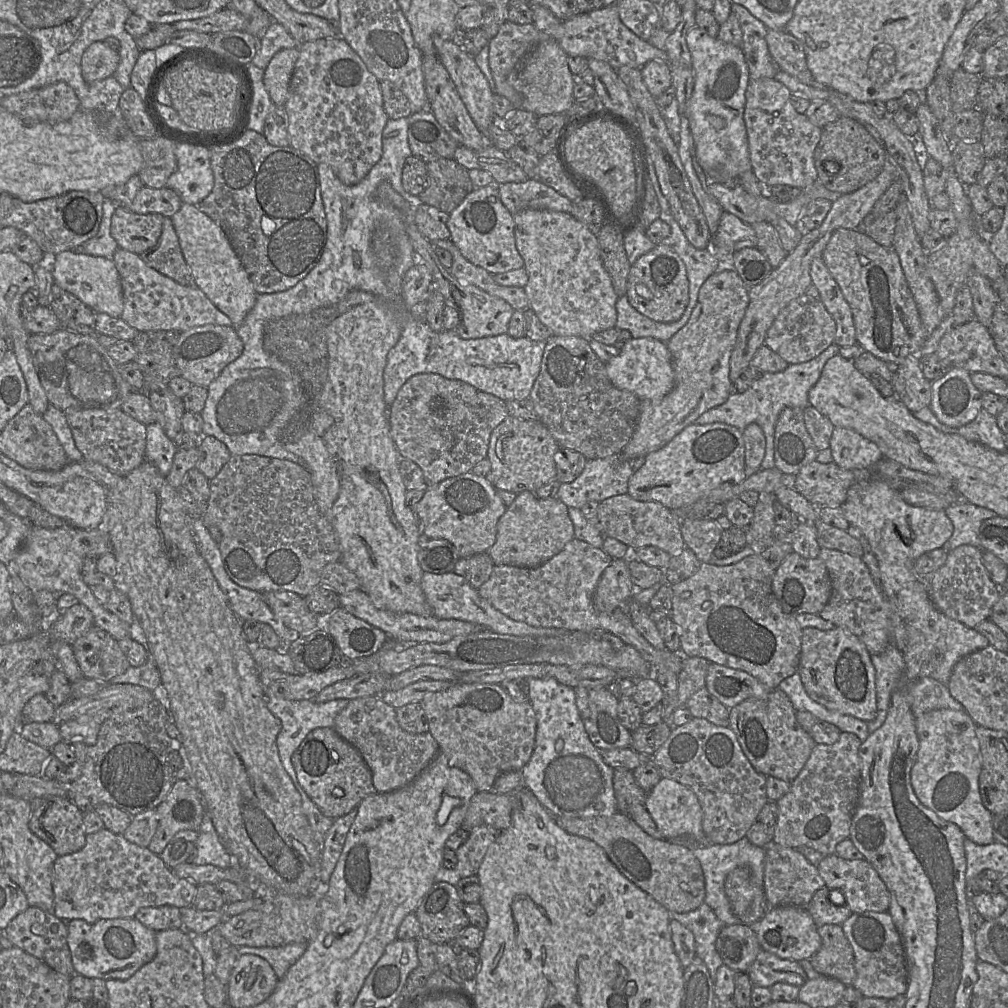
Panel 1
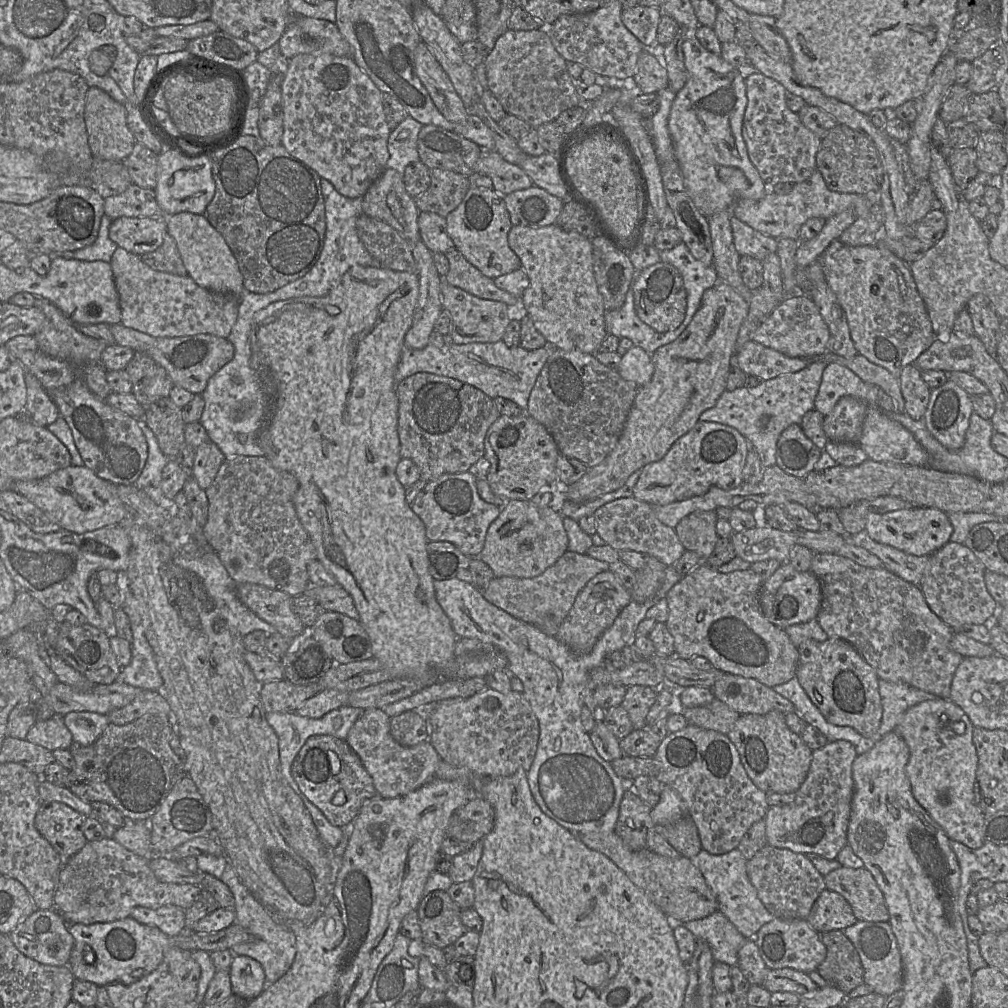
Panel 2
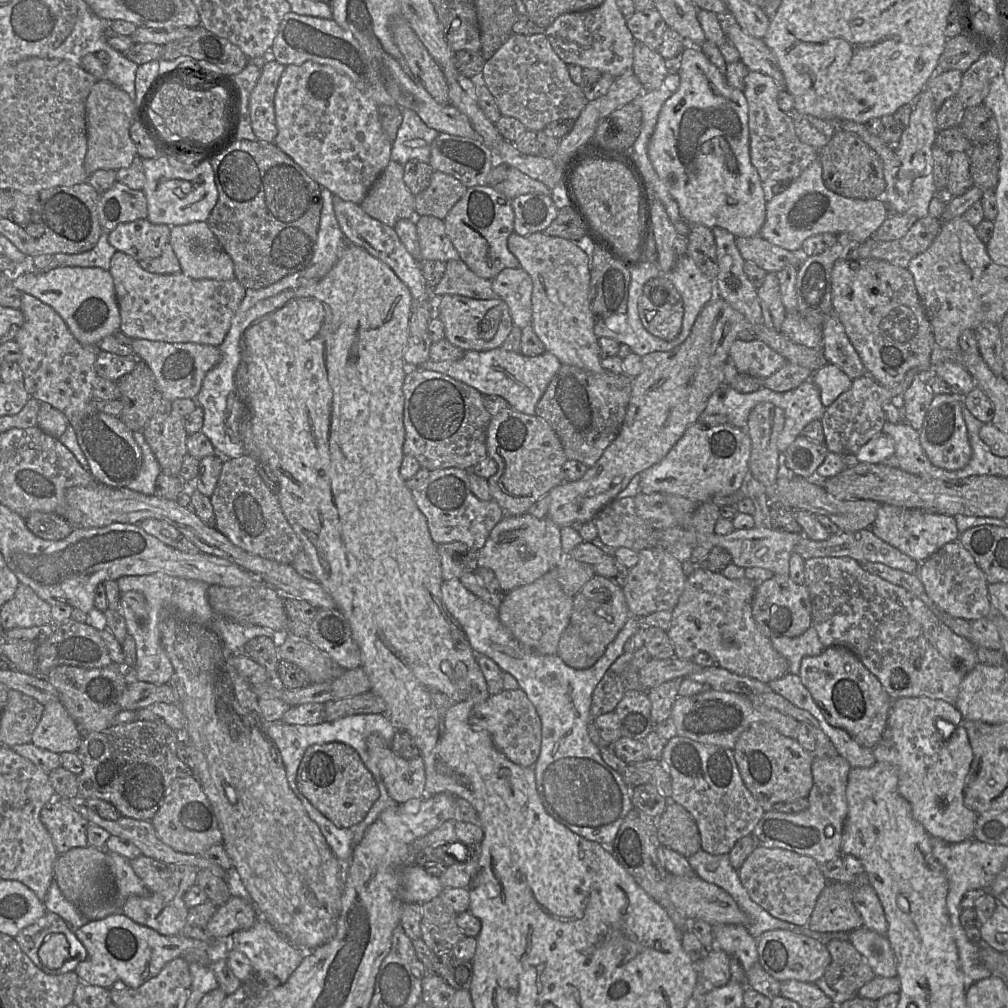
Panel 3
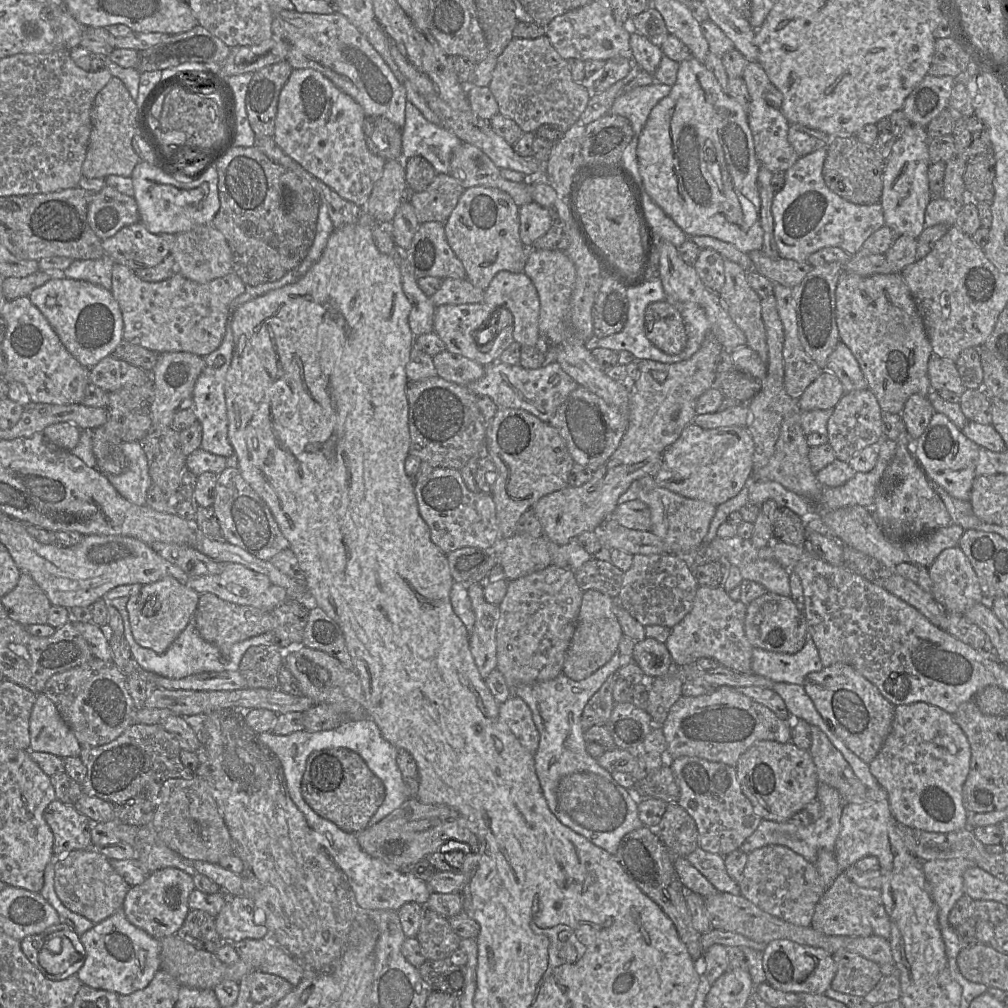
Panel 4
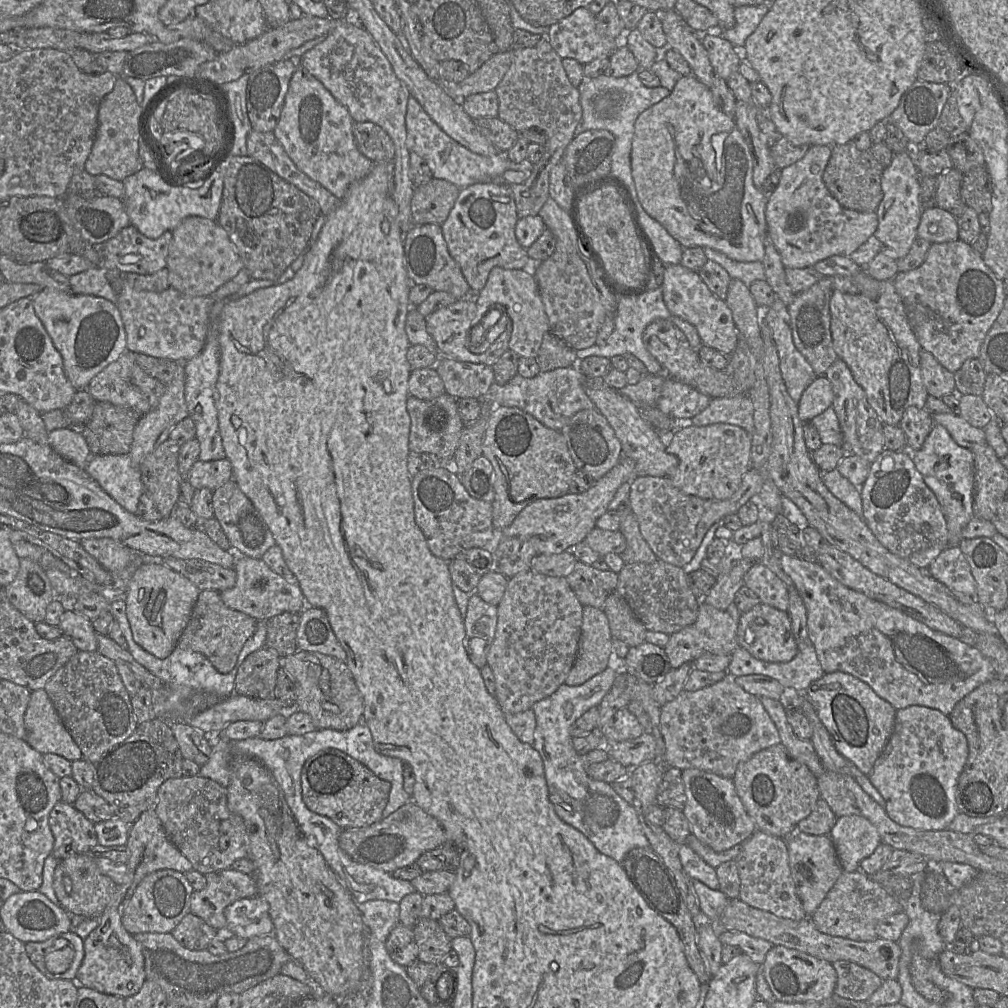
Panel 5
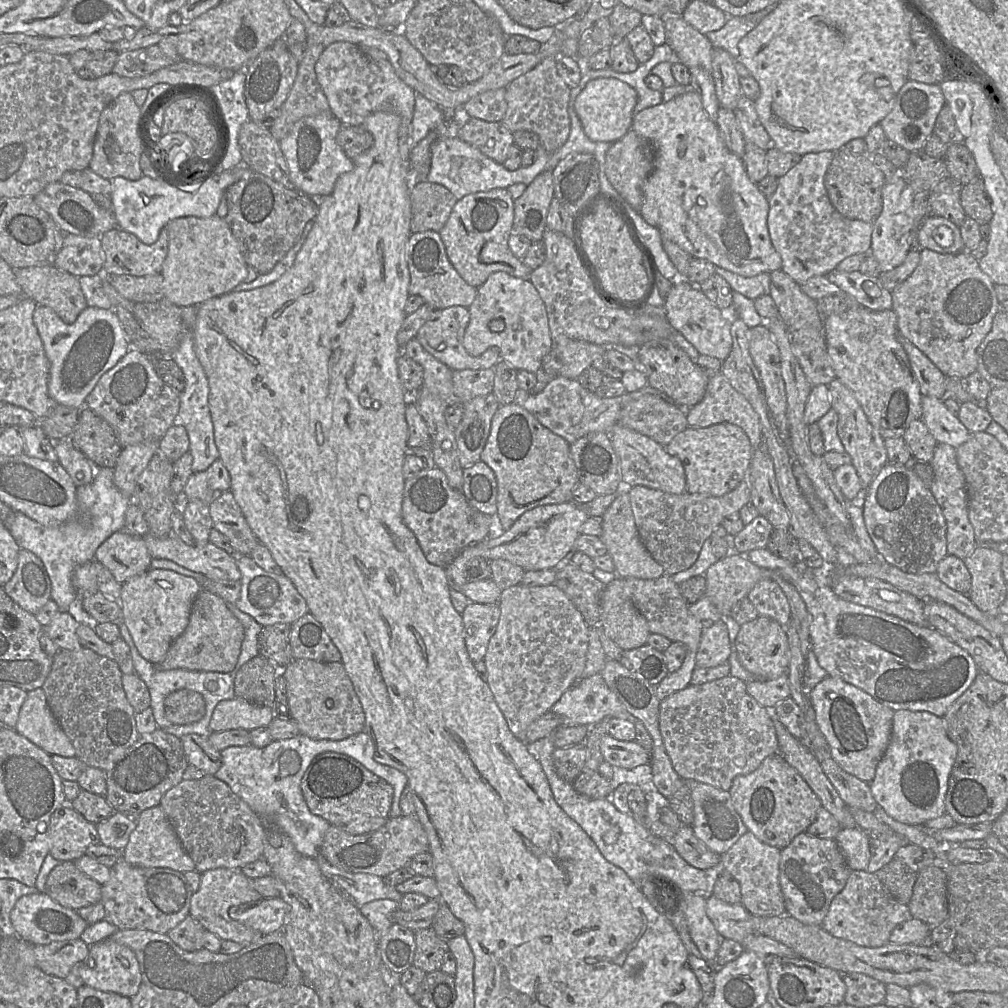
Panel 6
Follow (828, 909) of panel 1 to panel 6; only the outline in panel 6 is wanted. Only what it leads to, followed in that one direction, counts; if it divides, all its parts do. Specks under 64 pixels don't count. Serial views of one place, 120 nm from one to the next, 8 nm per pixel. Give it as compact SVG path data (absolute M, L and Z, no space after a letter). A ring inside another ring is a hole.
M851 871L844 888L831 901L821 927L834 937L859 946L877 948L889 943L892 931L910 919L908 905L895 900L875 874Z

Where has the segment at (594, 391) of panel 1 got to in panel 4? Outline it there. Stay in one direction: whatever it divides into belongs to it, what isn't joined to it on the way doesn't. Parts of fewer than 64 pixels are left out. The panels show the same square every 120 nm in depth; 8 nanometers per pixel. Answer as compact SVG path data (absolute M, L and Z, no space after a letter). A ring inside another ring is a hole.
M578 386L559 406L549 424L563 438L574 463L595 471L619 446L627 429L628 419L593 392Z

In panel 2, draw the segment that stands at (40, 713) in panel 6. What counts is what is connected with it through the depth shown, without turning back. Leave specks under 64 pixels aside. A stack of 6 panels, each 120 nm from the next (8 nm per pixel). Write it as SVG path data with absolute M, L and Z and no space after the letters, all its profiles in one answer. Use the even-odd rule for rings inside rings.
M59 715L47 720L37 720L30 728L26 739L50 751L69 749L73 742L72 734L66 727L63 716Z

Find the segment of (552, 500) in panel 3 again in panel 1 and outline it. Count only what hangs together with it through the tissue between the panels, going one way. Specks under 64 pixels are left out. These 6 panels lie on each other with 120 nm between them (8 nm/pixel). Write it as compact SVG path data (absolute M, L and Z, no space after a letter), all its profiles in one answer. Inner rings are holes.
M724 265L722 269L712 274L700 287L697 304L689 320L666 343L672 358L674 387L662 398L640 401L640 411L633 434L620 453L623 459L645 457L661 449L685 427L693 424L704 412L727 401L733 391L733 383L729 379L729 361L739 325L749 304L748 289L729 265Z

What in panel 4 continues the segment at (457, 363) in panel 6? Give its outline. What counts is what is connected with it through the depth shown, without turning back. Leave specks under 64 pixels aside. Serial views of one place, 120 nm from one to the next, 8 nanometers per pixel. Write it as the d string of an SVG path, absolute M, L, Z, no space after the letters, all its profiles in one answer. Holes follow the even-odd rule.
M469 303L469 304L444 304L436 307L434 315L433 329L441 340L445 343L446 349L449 352L464 356L483 366L490 365L499 361L500 355L514 342L513 321L506 325L497 335L494 344L487 352L482 352L476 341L478 330L482 329L488 323L492 313L500 307L491 307L485 303Z

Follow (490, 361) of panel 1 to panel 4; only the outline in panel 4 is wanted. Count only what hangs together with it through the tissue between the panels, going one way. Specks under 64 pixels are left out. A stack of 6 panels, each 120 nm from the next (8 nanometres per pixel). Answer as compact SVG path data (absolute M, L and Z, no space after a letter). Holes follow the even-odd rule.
M500 361L484 367L483 377L467 386L475 395L490 397L499 408L525 410L546 423L549 423L559 406L579 386L556 361L547 361L537 369L525 369L520 364L512 366Z

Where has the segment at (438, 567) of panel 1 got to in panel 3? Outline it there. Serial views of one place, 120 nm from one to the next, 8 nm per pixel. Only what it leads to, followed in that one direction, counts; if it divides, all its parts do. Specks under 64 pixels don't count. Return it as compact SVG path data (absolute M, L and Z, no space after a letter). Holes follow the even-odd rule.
M462 542L438 544L437 550L441 557L443 580L460 579L463 574L475 572L478 568L479 551Z

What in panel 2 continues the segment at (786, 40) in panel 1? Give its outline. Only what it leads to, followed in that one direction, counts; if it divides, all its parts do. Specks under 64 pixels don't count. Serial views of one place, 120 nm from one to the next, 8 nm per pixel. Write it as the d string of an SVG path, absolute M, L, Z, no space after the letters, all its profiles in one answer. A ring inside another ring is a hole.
M750 14L750 29L754 40L771 56L785 63L792 62L791 49L772 16Z

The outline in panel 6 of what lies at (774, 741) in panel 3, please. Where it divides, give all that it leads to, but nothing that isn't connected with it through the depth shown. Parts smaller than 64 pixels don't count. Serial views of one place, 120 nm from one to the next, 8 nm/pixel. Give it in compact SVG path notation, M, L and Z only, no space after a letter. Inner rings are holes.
M778 752L753 772L737 776L729 790L734 808L760 841L784 849L815 821L821 801L800 773Z

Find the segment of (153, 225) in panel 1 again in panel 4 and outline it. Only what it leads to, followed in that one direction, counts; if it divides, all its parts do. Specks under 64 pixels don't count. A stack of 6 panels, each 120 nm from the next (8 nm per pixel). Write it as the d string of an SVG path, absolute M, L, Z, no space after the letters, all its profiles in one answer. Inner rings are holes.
M137 222L102 240L102 248L114 263L138 270L160 264L170 254L175 238L168 233L153 234Z

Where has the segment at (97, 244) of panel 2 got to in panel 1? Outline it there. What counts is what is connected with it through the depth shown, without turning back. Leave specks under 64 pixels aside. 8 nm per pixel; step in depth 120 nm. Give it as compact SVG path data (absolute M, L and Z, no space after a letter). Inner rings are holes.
M105 198L103 202L102 221L97 234L80 246L72 249L72 251L92 256L113 258L115 251L119 248L116 240L110 233L111 220L116 206L117 204L114 201Z

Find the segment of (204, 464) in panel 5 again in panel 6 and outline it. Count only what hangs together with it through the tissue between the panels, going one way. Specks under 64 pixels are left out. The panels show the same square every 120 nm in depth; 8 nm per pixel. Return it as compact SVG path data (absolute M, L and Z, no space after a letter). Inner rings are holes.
M218 458L206 470L192 473L183 491L190 501L210 504L216 496L230 488L230 474Z

